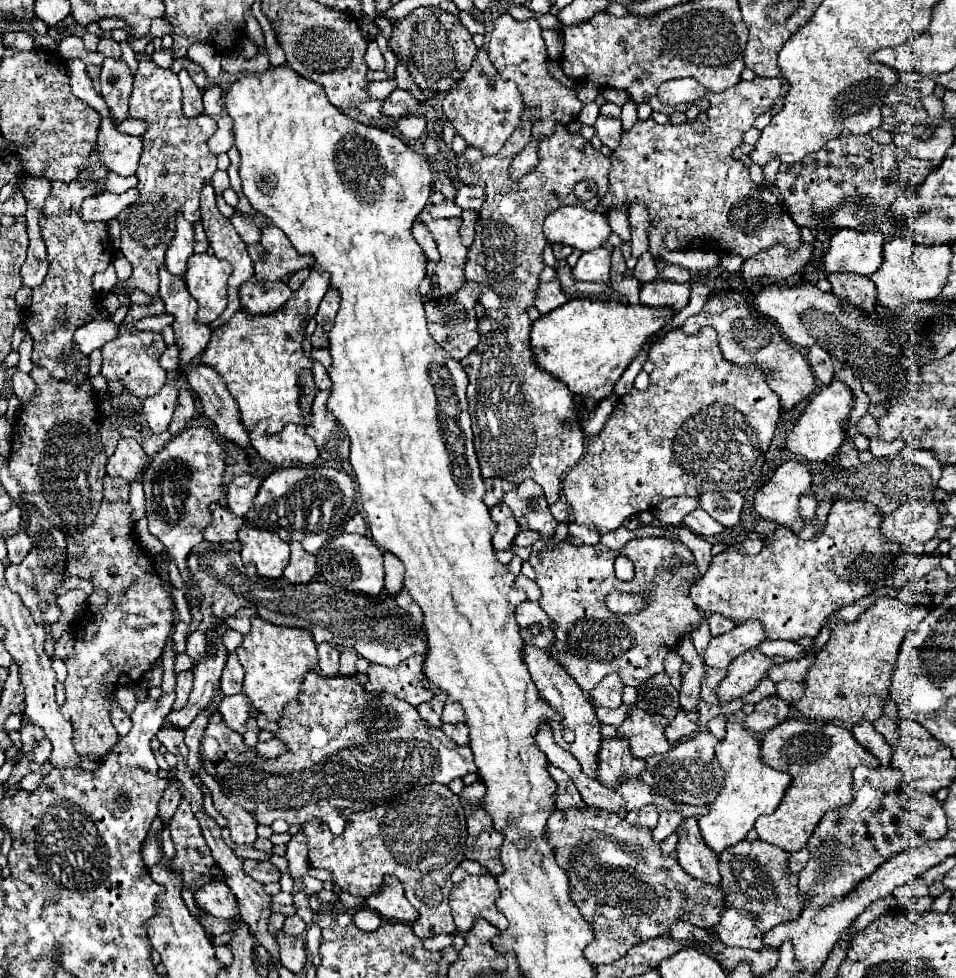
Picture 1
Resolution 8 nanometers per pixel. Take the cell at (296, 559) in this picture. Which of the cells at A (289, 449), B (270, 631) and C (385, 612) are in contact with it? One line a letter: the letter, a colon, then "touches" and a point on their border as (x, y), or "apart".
A: apart
B: apart
C: touches (297, 583)

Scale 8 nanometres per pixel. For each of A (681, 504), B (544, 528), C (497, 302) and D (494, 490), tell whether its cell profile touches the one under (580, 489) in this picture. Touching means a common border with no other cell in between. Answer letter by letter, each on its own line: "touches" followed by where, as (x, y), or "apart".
A: touches (675, 496)
B: apart
C: touches (573, 466)
D: apart

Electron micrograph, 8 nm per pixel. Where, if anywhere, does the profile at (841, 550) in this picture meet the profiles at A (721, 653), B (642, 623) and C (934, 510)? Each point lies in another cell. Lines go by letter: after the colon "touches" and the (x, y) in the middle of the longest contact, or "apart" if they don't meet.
A: touches (758, 623)
B: touches (691, 597)
C: touches (888, 538)

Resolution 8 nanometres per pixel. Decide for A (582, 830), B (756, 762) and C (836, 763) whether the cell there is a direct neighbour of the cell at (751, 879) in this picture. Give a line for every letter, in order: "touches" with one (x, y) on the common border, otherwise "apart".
A: touches (724, 894)
B: touches (731, 845)
C: touches (774, 845)

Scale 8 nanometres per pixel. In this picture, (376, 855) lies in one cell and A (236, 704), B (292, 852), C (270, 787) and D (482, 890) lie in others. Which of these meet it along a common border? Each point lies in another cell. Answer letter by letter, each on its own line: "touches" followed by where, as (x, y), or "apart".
A: apart
B: touches (307, 848)
C: touches (369, 808)
D: touches (450, 910)

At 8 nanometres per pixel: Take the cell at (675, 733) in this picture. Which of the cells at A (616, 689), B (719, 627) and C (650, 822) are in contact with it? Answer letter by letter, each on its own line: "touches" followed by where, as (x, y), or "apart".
A: apart
B: apart
C: apart

